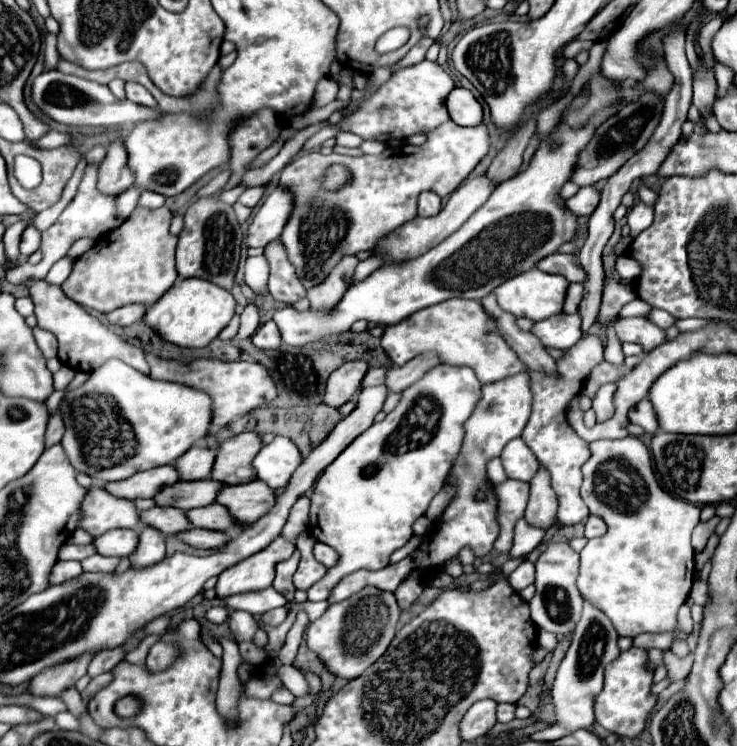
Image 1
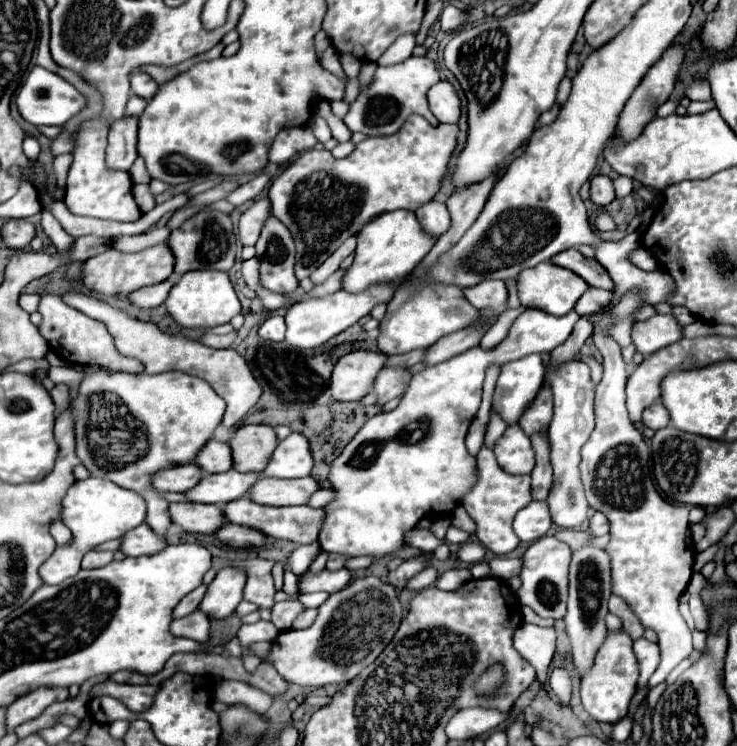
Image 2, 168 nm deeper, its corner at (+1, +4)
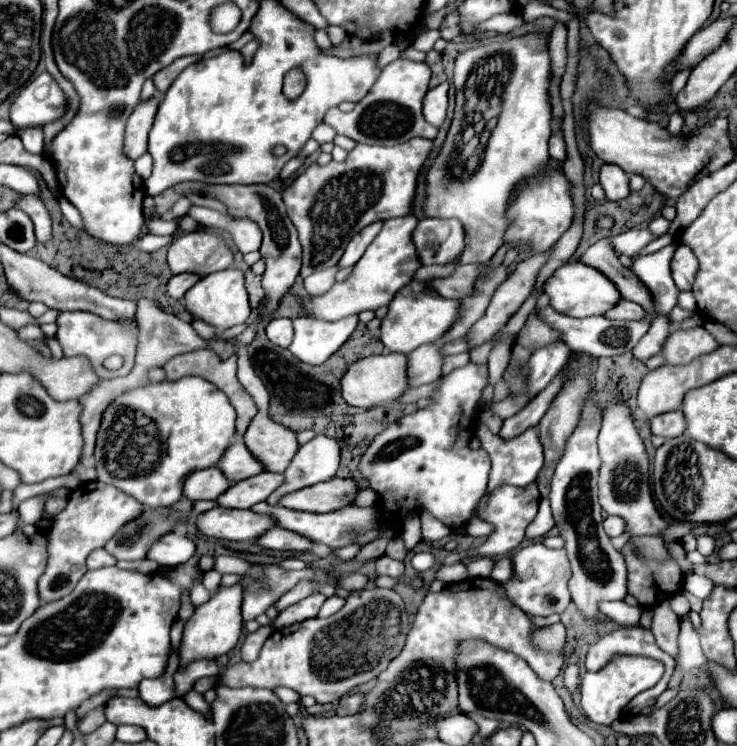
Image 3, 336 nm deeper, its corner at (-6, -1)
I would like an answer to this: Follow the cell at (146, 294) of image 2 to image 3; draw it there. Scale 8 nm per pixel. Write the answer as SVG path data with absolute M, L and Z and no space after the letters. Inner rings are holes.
M176 274L170 276L168 284L166 284L166 294L174 300L182 300L182 296L188 292L188 288L192 288L200 278L196 274Z

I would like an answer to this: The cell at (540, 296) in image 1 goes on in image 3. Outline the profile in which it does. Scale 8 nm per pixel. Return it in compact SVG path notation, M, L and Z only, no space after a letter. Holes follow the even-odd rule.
M576 260L560 266L544 284L544 294L550 298L550 306L566 316L574 316L574 318L584 318L584 316L600 316L604 314L608 308L612 308L612 304L616 304L616 300L620 300L620 294L616 290L616 286L600 272L596 272L594 268L588 268L586 264L580 264Z

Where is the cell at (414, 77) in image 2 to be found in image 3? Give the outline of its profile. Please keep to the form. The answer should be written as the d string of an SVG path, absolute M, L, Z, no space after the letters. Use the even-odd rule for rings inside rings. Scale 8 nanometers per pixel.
M398 58L396 62L388 64L382 70L376 84L356 104L352 112L340 112L338 108L332 108L326 112L324 122L330 124L338 134L348 136L362 144L392 146L396 142L406 142L416 136L436 138L438 130L432 124L428 124L422 114L422 102L430 88L430 78L432 78L432 70L428 64Z

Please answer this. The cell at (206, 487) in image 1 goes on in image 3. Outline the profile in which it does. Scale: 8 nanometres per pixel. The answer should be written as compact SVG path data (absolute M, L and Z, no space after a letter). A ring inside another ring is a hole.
M260 472L248 480L234 482L222 496L218 496L218 506L224 508L252 508L256 502L264 502L280 484L282 474Z

